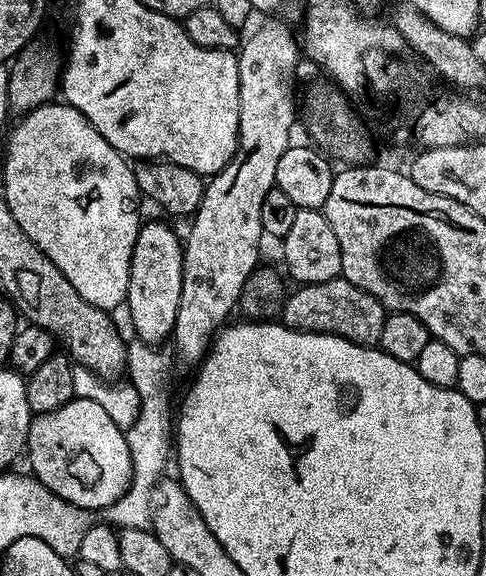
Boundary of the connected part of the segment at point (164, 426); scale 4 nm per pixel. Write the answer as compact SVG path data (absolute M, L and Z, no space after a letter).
M136 337L130 338L125 350L125 373L130 385L143 391L139 419L125 430L125 438L133 460L133 480L129 490L113 505L103 510L104 516L118 526L149 529L153 524L153 506L157 486L166 476L165 464L171 461L171 442L175 437L175 411L169 407L169 364L174 364L174 356L166 350L146 344Z

